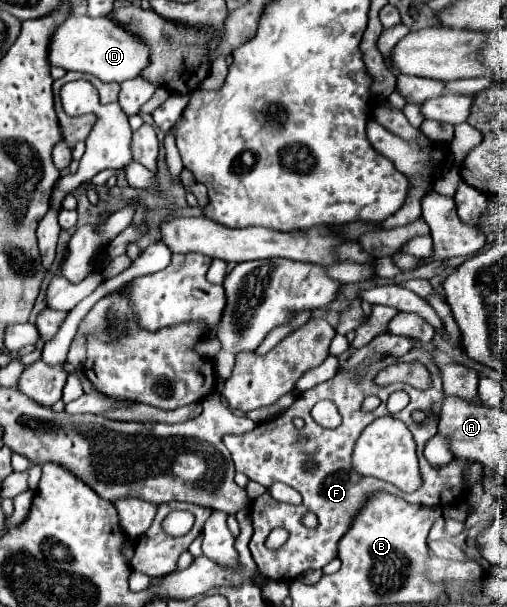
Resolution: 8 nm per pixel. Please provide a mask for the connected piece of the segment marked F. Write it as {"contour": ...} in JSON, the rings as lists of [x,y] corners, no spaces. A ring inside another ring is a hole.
{"contour":[[[410,350],[404,358],[396,360],[392,356],[384,358],[382,362],[370,366],[370,372],[368,376],[362,380],[362,382],[354,382],[350,374],[344,374],[344,372],[338,372],[332,380],[324,382],[324,384],[318,384],[316,388],[300,394],[294,404],[284,410],[280,416],[276,416],[274,420],[268,420],[268,422],[262,422],[258,424],[254,430],[242,434],[242,436],[234,436],[234,434],[228,434],[224,436],[224,446],[230,450],[232,458],[234,458],[234,464],[236,464],[236,470],[246,474],[250,480],[262,484],[264,488],[268,488],[270,484],[274,482],[284,482],[288,486],[292,486],[294,490],[300,492],[302,496],[302,506],[294,506],[294,504],[288,504],[288,502],[278,502],[274,500],[268,492],[264,492],[262,496],[258,496],[254,502],[252,502],[252,526],[254,526],[254,534],[250,538],[250,552],[252,552],[252,558],[258,566],[258,570],[270,578],[270,580],[280,580],[280,582],[292,582],[296,580],[300,574],[304,574],[306,570],[316,570],[316,568],[324,568],[332,558],[336,558],[336,542],[340,540],[340,536],[348,530],[354,514],[358,512],[358,508],[362,506],[362,502],[366,500],[366,496],[374,490],[386,490],[386,492],[392,492],[392,494],[398,494],[400,498],[404,498],[406,502],[410,504],[422,504],[422,506],[440,506],[442,504],[442,494],[446,490],[446,500],[448,504],[452,502],[460,502],[464,498],[464,468],[466,468],[466,460],[458,460],[454,458],[448,466],[444,468],[432,468],[426,458],[424,458],[424,446],[426,442],[430,440],[430,436],[436,434],[436,426],[438,426],[438,414],[440,414],[440,406],[442,406],[442,380],[440,380],[440,372],[438,372],[438,366],[432,362],[432,356],[428,354],[428,350]],[[396,362],[422,362],[426,364],[428,372],[432,372],[432,386],[426,388],[426,390],[416,390],[416,388],[410,388],[408,384],[390,384],[390,386],[378,386],[374,382],[374,376],[384,370],[386,366],[390,364],[396,364]],[[396,390],[404,390],[408,396],[410,396],[410,402],[408,406],[396,414],[398,420],[402,420],[414,434],[414,440],[418,444],[418,460],[420,460],[420,472],[422,472],[422,486],[412,492],[412,494],[404,494],[402,490],[398,490],[396,486],[392,484],[386,484],[378,478],[364,478],[364,476],[358,476],[356,472],[352,472],[352,464],[350,464],[350,454],[352,454],[352,448],[354,448],[354,442],[356,438],[360,436],[360,432],[376,418],[380,416],[388,416],[388,410],[386,410],[386,400],[392,392]],[[366,396],[380,396],[382,404],[370,412],[370,414],[364,414],[360,410],[362,406],[362,400]],[[318,400],[332,400],[336,406],[338,406],[338,412],[342,416],[342,424],[334,430],[328,430],[328,428],[322,428],[318,426],[312,416],[310,416],[310,410],[312,406],[318,402]],[[416,410],[422,410],[426,412],[426,420],[424,422],[414,422],[412,414]],[[292,418],[302,418],[304,420],[304,428],[298,430],[294,424],[292,424]],[[308,462],[314,462],[314,468],[306,470],[306,464]],[[304,510],[310,510],[318,516],[318,528],[314,530],[308,530],[300,524],[300,516]],[[274,528],[284,528],[288,530],[288,540],[282,548],[278,550],[270,550],[266,548],[266,538],[268,534],[274,530]]]}

